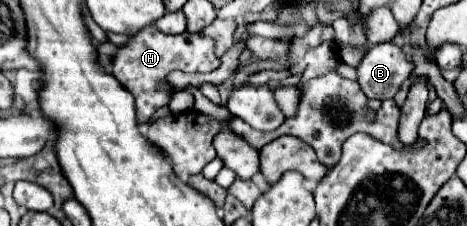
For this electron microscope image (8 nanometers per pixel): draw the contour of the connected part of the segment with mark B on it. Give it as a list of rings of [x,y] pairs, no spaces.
[[[376,44],[362,56],[360,64],[356,66],[356,76],[358,76],[358,84],[360,84],[362,92],[370,100],[386,100],[386,98],[394,98],[394,94],[398,92],[398,88],[410,76],[412,70],[414,70],[414,66],[406,60],[404,52],[398,46],[394,46],[394,44]]]

